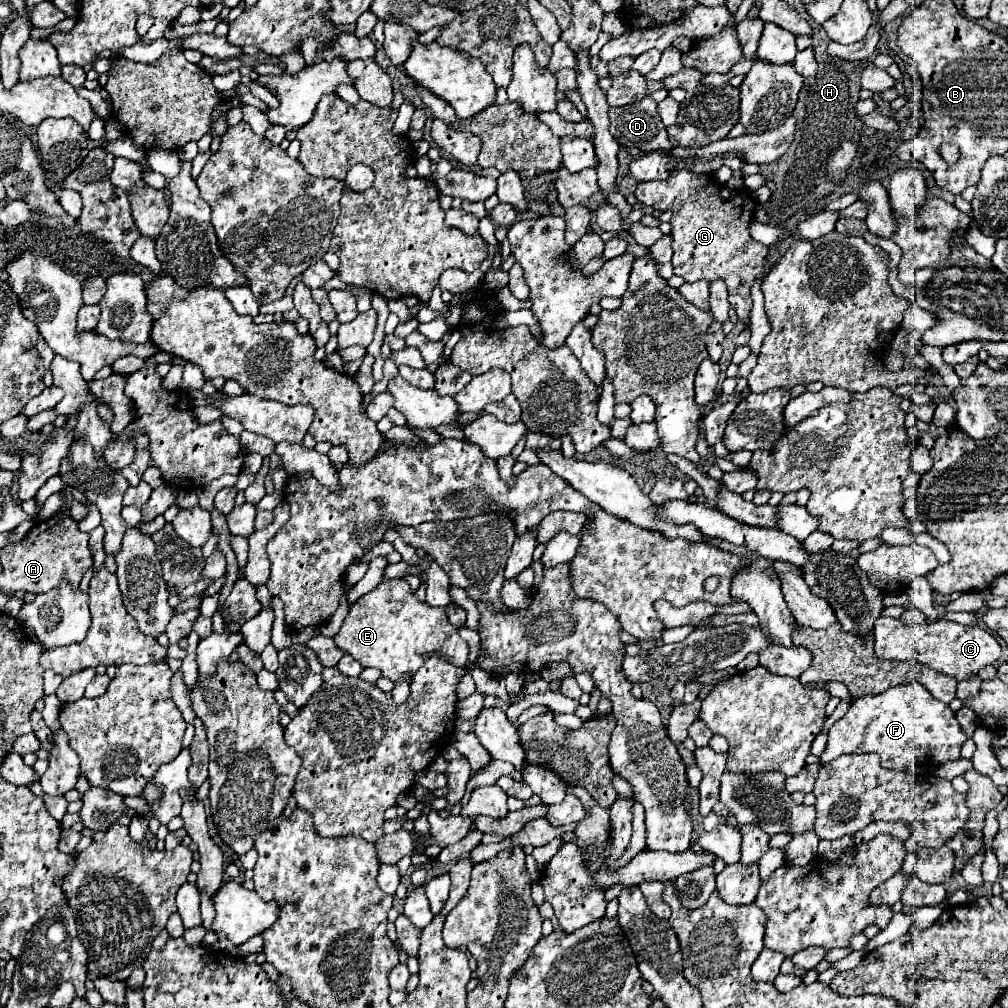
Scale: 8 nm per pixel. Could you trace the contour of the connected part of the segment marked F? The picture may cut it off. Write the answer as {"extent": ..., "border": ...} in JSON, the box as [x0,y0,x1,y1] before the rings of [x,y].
{"extent":[821,681,965,771],"border":[[[913,681],[887,689],[879,695],[855,699],[849,711],[831,725],[821,761],[829,763],[845,753],[879,753],[885,769],[903,771],[907,765],[915,765],[919,761],[941,765],[945,761],[959,759],[963,743],[965,735],[949,705],[933,699],[923,685]]]}

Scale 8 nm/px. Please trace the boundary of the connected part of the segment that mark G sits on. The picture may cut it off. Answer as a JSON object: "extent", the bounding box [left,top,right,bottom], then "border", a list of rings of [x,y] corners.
{"extent":[635,169,769,325],"border":[[[677,169],[667,177],[667,181],[647,181],[639,183],[635,189],[639,203],[651,205],[659,211],[671,211],[673,225],[673,269],[687,283],[705,279],[715,281],[723,279],[729,289],[729,303],[733,305],[741,323],[749,325],[751,315],[751,295],[749,289],[755,277],[763,271],[765,257],[769,249],[757,243],[749,235],[749,225],[757,203],[749,191],[729,189],[727,185],[717,183],[711,175],[695,175],[685,169]]]}

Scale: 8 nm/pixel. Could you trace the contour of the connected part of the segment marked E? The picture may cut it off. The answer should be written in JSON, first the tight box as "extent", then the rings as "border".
{"extent":[333,579,469,683],"border":[[[405,579],[381,581],[371,593],[355,601],[333,639],[339,649],[355,657],[363,667],[377,667],[383,677],[393,683],[409,681],[433,653],[445,651],[443,655],[447,655],[447,659],[457,667],[465,667],[469,655],[467,643],[447,621],[445,609],[417,601]]]}

